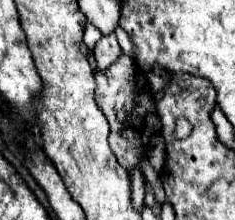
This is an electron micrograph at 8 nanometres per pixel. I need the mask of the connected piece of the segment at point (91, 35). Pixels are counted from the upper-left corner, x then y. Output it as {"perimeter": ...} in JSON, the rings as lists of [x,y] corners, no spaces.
{"perimeter":[[[87,23],[87,25],[85,25],[85,37],[83,37],[83,43],[87,45],[87,49],[93,51],[95,43],[99,43],[99,39],[101,39],[101,33],[99,33],[91,23]]]}

